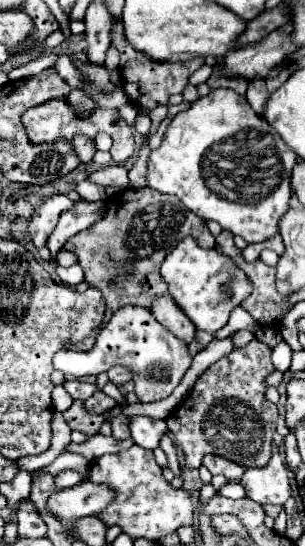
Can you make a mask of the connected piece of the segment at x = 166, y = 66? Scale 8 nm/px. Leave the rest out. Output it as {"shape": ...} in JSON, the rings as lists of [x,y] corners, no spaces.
{"shape":[[[112,16],[112,46],[120,52],[120,76],[122,76],[122,90],[128,94],[128,100],[132,106],[136,108],[146,108],[146,110],[152,110],[156,106],[166,106],[168,108],[168,116],[164,118],[162,122],[162,128],[150,136],[150,148],[156,150],[162,142],[162,134],[166,130],[166,126],[170,124],[170,120],[186,110],[190,106],[190,102],[182,102],[180,106],[172,106],[168,104],[168,98],[172,94],[180,94],[186,84],[188,84],[188,78],[190,78],[190,72],[196,72],[198,68],[204,66],[204,58],[194,58],[194,60],[188,60],[188,62],[156,62],[152,58],[148,58],[146,54],[140,54],[138,50],[132,48],[132,44],[124,38],[124,28],[122,28],[122,22],[120,22],[120,16]]]}

